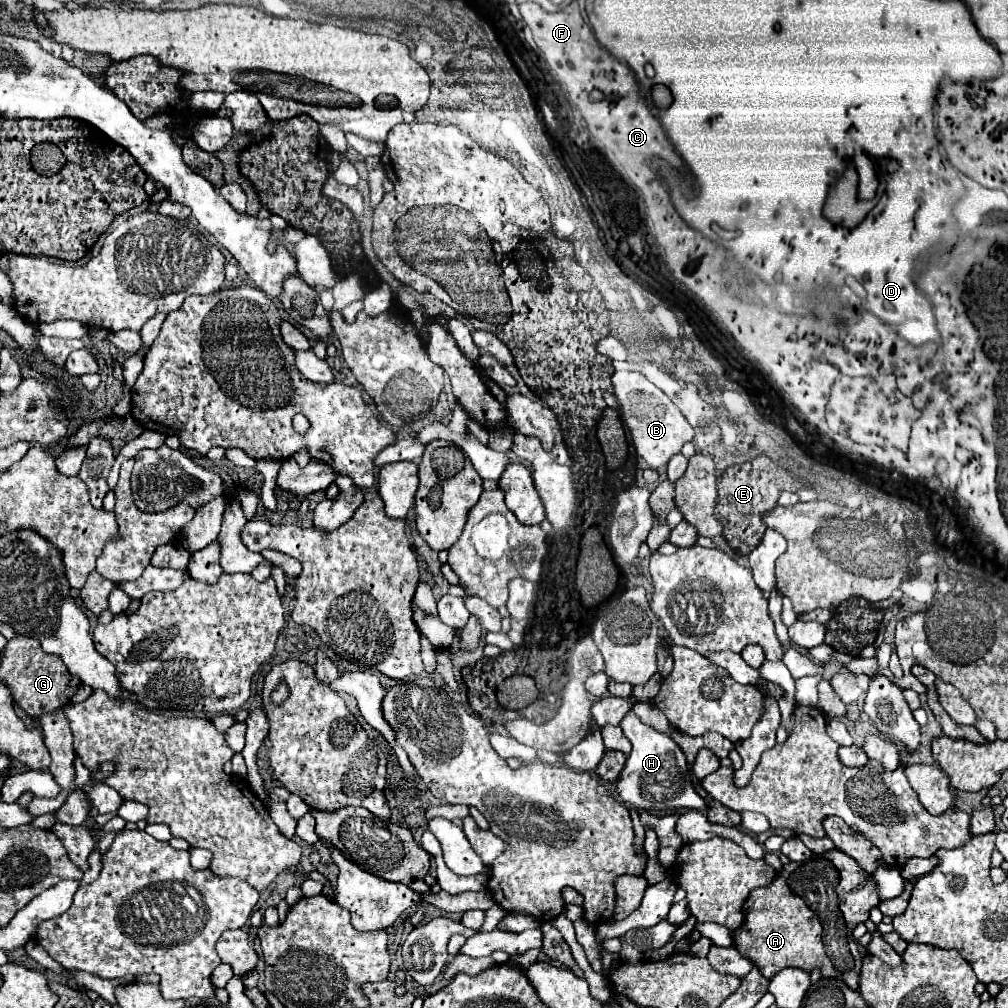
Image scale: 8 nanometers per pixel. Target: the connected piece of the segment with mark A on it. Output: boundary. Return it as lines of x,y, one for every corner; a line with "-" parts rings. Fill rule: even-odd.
832,849
822,855
814,855
802,863
788,863
778,873
776,879
760,889
750,891
748,899
744,901
744,923
742,927
732,931
734,947
750,957
756,967
764,973
764,977
772,979
778,971
786,967
798,967
804,971
812,971
822,967
824,977
838,977
846,981
848,987
858,989
858,973
862,965
862,953
858,951
858,943
852,937
854,927
860,921
866,921
870,909
880,903
880,895
876,883
870,875
846,853

